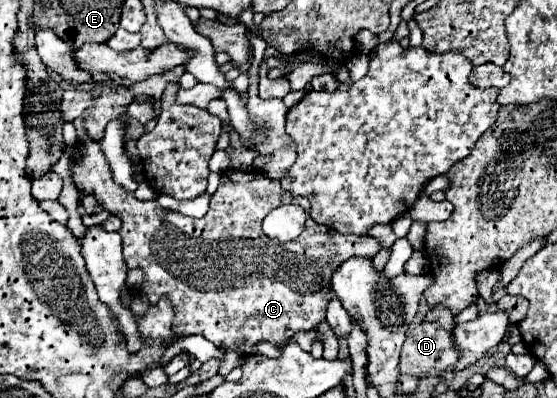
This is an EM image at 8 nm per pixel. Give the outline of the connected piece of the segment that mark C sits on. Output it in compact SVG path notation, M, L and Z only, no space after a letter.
M84 141L82 159L74 167L74 181L82 189L82 193L92 193L98 203L104 205L104 209L122 219L122 229L118 233L122 237L124 261L128 267L142 267L142 291L148 295L150 303L156 303L162 295L168 295L172 299L176 313L176 335L198 333L214 345L232 349L240 355L248 355L250 347L258 341L280 345L286 343L300 329L314 329L326 317L326 305L330 301L330 263L338 265L348 257L372 259L382 249L380 241L370 235L328 235L328 229L314 219L306 221L304 233L300 233L294 241L282 243L276 239L268 239L262 233L262 219L268 215L270 209L286 203L296 203L310 211L310 203L304 197L292 197L280 187L278 179L268 179L258 171L224 171L220 185L212 195L210 209L202 219L162 209L160 205L156 205L156 201L138 201L130 191L124 191L120 185L114 183L112 171L96 141Z

